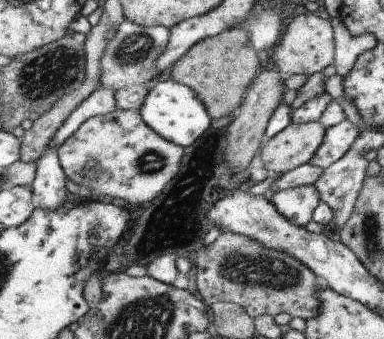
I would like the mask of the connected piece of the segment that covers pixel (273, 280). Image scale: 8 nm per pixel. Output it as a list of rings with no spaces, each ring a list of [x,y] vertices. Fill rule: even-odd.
[[[231,230],[223,231],[214,242],[196,253],[194,263],[196,264],[198,293],[209,307],[217,302],[231,302],[244,307],[247,313],[254,318],[263,314],[274,316],[279,313],[288,313],[293,318],[308,320],[316,316],[318,312],[320,301],[316,296],[316,291],[323,286],[323,282],[316,273],[295,256],[281,250],[268,248],[248,235]]]

